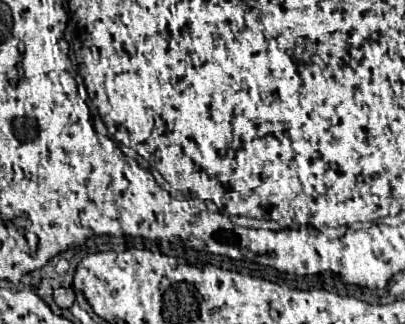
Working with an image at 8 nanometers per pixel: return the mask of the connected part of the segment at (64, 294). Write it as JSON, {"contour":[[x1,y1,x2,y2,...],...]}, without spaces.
{"contour":[[59,288,55,290,53,300,59,308,71,308,75,304,75,292,71,288]]}

